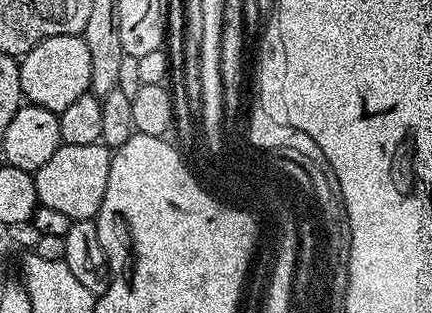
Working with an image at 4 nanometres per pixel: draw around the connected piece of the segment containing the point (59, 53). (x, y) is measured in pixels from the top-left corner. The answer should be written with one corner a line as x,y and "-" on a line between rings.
57,35
37,43
19,61
19,78
24,98
54,113
65,111
91,89
89,47
79,35

